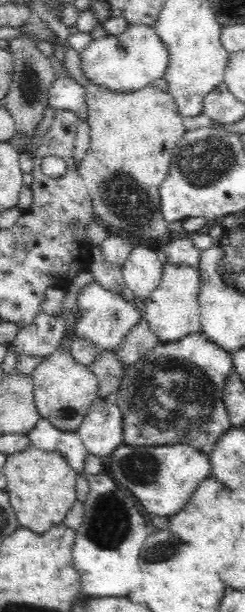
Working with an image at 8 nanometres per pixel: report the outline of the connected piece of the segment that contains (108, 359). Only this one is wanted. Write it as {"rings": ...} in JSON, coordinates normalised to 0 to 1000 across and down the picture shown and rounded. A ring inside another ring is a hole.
{"rings":[[[473,572],[408,574],[392,588],[355,598],[400,619],[396,647],[461,649],[506,618],[514,596],[478,583]]]}

